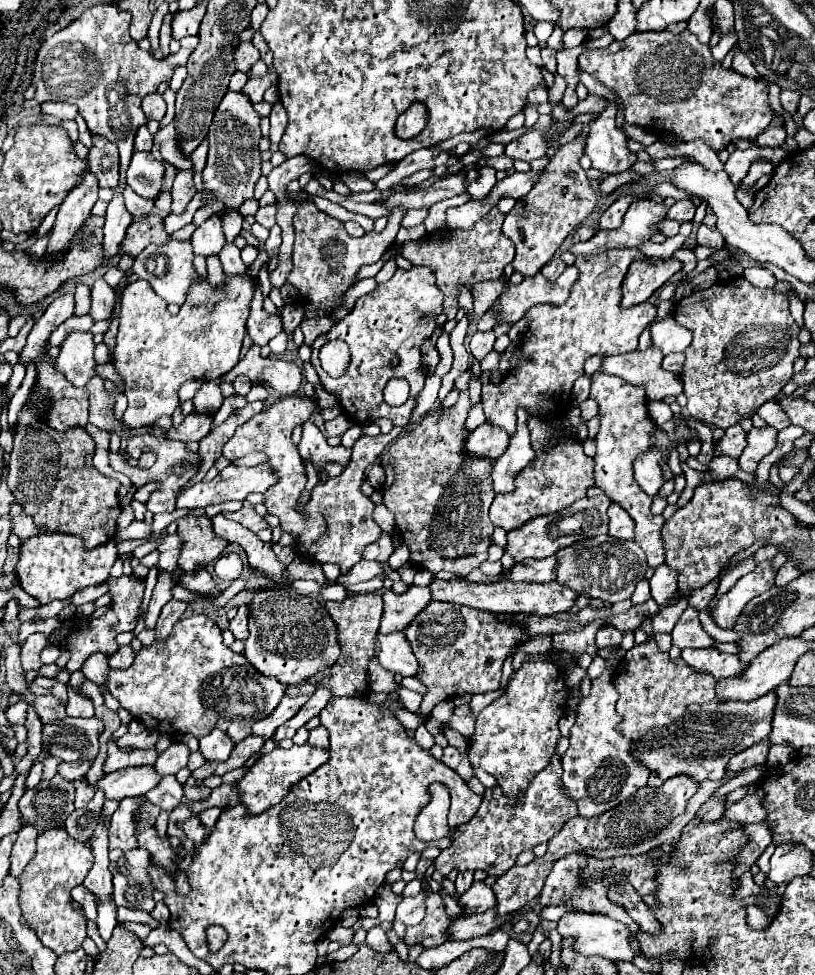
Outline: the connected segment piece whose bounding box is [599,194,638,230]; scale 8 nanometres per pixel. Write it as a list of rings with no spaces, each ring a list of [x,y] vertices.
[[[621,195],[603,214],[601,214],[601,222],[599,222],[599,226],[603,228],[603,230],[615,230],[619,224],[621,224],[621,220],[623,220],[623,214],[627,212],[627,208],[631,206],[632,202],[637,201],[638,198],[633,195]]]

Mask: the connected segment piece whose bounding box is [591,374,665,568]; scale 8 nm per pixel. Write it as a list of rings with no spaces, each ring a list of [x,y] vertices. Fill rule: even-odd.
[[[595,374],[593,384],[591,384],[591,398],[599,404],[599,414],[601,414],[601,428],[599,434],[595,436],[597,440],[597,454],[595,454],[595,486],[603,490],[603,494],[623,506],[623,510],[629,512],[635,523],[634,541],[645,550],[647,562],[657,568],[659,564],[665,562],[663,558],[663,542],[661,542],[661,524],[665,522],[663,516],[651,516],[649,508],[653,498],[639,490],[639,484],[633,478],[633,460],[643,452],[651,448],[649,434],[653,432],[655,424],[651,422],[647,414],[647,398],[645,392],[629,382],[625,382],[619,376],[611,374]]]

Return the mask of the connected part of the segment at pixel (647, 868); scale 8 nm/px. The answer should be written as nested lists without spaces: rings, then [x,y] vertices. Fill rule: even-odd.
[[[649,850],[645,854],[637,854],[637,856],[627,854],[627,856],[619,856],[619,858],[595,858],[595,856],[587,856],[583,852],[567,854],[555,862],[551,874],[547,876],[545,886],[539,894],[539,904],[541,906],[569,906],[569,908],[579,908],[583,912],[601,912],[613,920],[625,922],[631,931],[631,944],[639,952],[639,942],[635,936],[639,932],[638,924],[629,918],[629,914],[627,914],[627,910],[623,910],[623,906],[615,906],[615,902],[611,902],[607,898],[607,890],[613,884],[619,886],[619,882],[627,882],[639,894],[655,894],[657,892],[657,872],[661,866],[669,866],[671,856],[659,854],[653,858],[651,852],[653,850]],[[583,878],[587,878],[587,886],[581,884]]]

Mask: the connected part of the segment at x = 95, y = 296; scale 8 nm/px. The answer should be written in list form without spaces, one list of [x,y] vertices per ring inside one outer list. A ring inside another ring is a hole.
[[[101,278],[91,286],[91,310],[89,314],[93,320],[103,320],[109,318],[113,310],[113,300],[115,300],[115,290]]]

